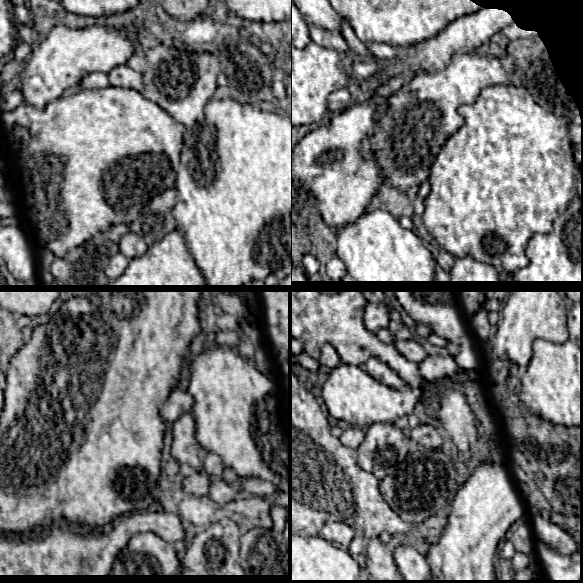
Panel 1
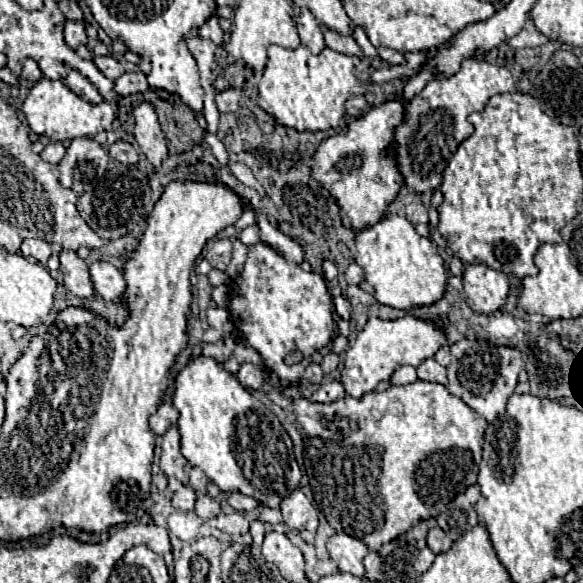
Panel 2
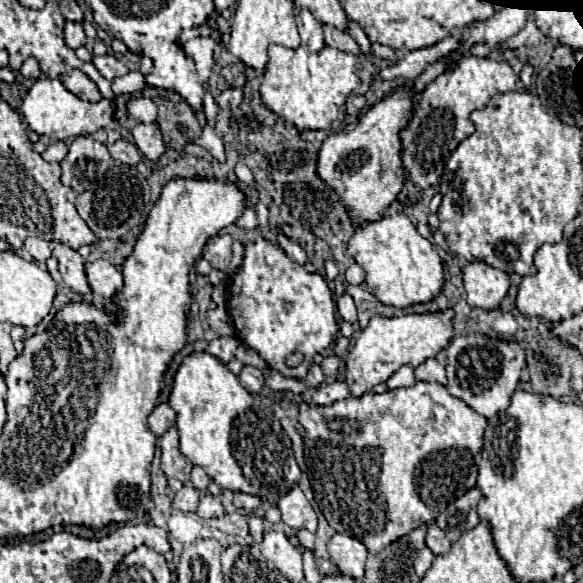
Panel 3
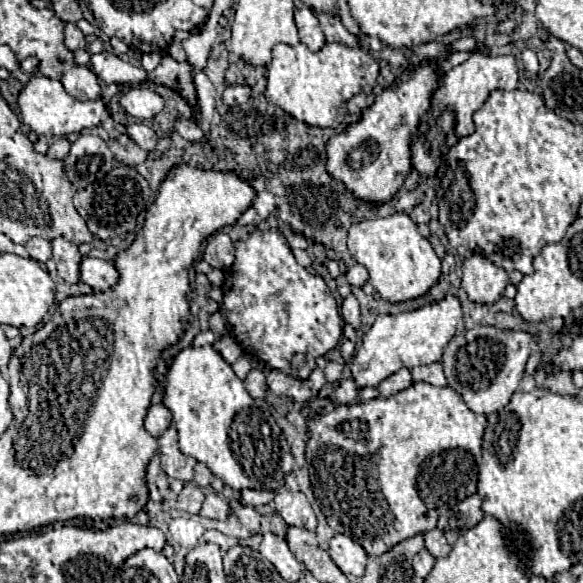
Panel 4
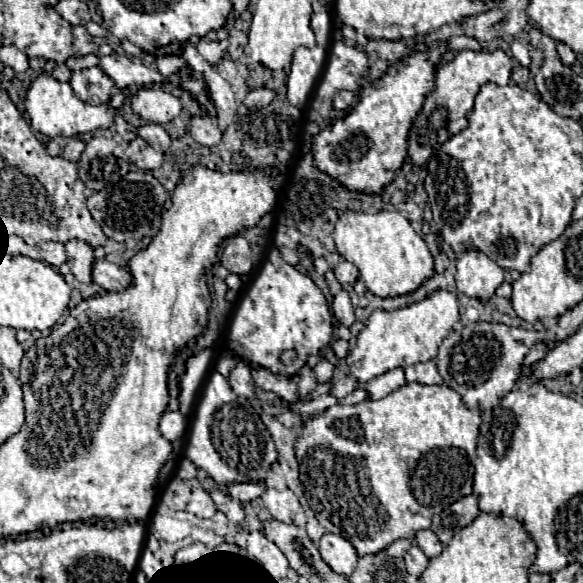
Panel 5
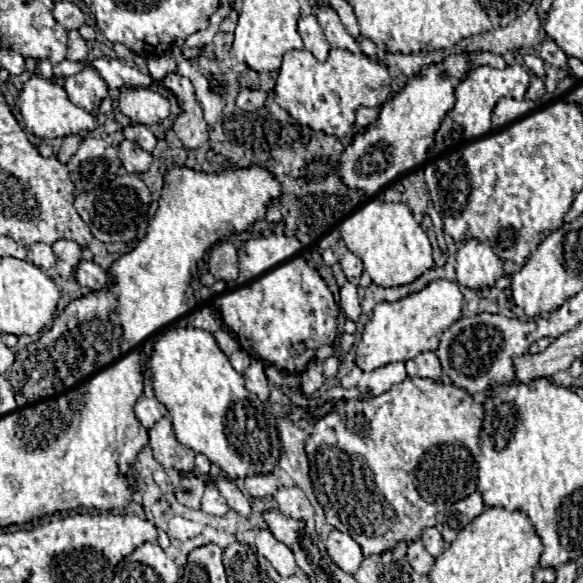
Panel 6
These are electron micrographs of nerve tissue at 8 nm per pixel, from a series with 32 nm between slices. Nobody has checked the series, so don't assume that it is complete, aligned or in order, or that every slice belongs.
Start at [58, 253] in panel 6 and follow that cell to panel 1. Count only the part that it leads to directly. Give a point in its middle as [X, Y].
[381, 565]

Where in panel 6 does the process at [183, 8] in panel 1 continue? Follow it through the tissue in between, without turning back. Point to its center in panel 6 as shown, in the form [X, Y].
[478, 267]

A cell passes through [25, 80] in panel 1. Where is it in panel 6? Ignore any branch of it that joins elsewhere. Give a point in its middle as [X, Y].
[398, 331]

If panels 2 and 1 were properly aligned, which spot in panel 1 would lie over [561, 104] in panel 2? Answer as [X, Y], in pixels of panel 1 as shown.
[554, 95]

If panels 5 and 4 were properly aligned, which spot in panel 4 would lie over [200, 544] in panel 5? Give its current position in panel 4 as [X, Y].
[214, 548]

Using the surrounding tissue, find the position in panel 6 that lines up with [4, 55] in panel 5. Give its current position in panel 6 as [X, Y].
[0, 59]

